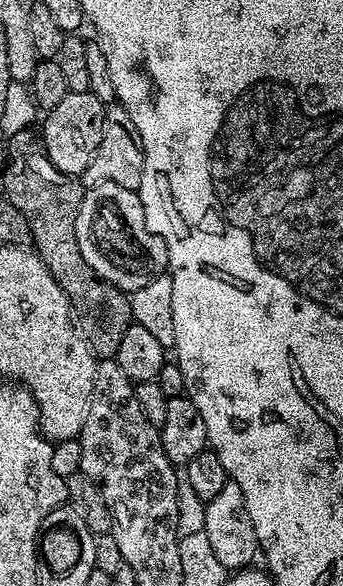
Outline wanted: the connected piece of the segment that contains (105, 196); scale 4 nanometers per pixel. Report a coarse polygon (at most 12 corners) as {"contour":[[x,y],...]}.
{"contour":[[92,185],[77,243],[124,291],[167,269],[138,192]]}

